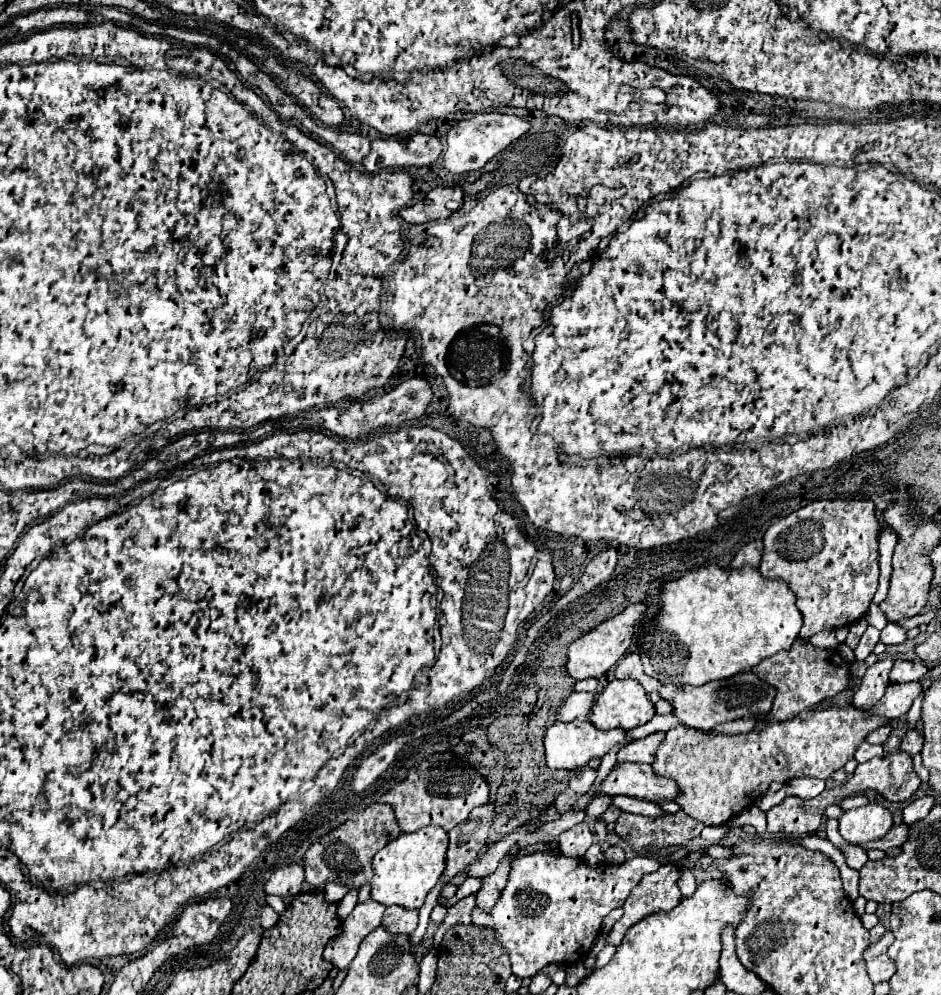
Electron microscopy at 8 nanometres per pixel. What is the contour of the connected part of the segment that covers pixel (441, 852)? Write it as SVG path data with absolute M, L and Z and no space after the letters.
M427 826L413 834L401 834L391 840L375 858L373 858L373 880L371 880L371 898L391 906L399 904L405 908L421 908L427 892L439 882L445 872L449 836L443 828Z

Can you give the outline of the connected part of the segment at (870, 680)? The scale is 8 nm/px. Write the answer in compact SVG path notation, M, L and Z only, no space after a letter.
M879 660L865 670L861 686L853 696L853 704L857 708L871 708L873 704L877 704L877 700L881 700L885 688L891 684L889 682L891 668L893 668L893 660Z

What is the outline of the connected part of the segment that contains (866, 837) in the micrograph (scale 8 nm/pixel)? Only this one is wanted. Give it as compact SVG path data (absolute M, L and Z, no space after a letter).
M881 804L853 808L839 818L839 832L851 844L881 840L889 828L893 828L893 814Z

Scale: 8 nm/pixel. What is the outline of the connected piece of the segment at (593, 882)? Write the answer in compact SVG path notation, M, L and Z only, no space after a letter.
M535 852L511 862L509 882L491 912L483 912L479 908L473 910L473 924L477 926L491 926L497 932L499 942L507 948L513 974L519 978L533 976L545 964L573 964L579 962L581 956L587 956L591 950L593 940L601 932L601 920L617 906L623 906L629 892L637 886L643 874L655 872L661 864L649 856L635 856L625 860L619 866L603 864L601 868L591 868L583 860L567 858L567 856L553 856L549 852Z

